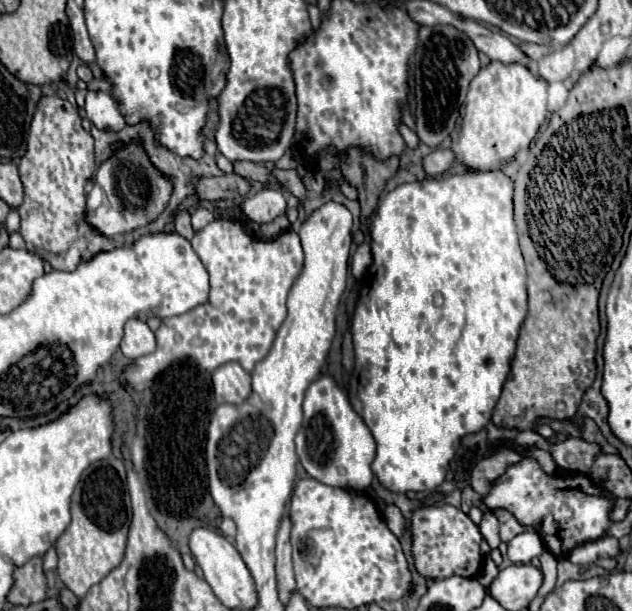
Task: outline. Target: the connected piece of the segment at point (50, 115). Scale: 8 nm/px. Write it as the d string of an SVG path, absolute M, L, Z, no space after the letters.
M42 96L42 106L34 114L30 126L28 150L20 160L20 180L24 186L24 202L18 208L22 226L20 236L26 248L58 270L74 270L82 258L92 258L98 250L122 246L120 242L102 238L84 222L86 212L86 180L94 172L94 140L82 128L78 110L58 96Z

